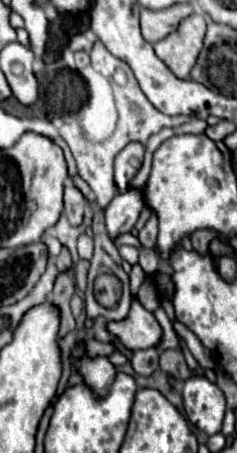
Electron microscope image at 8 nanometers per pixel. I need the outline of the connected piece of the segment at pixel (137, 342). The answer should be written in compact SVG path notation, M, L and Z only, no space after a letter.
M139 301L131 303L131 309L121 321L107 321L107 331L131 351L149 349L157 345L157 335L161 335L161 327L155 321L153 313L147 311Z

